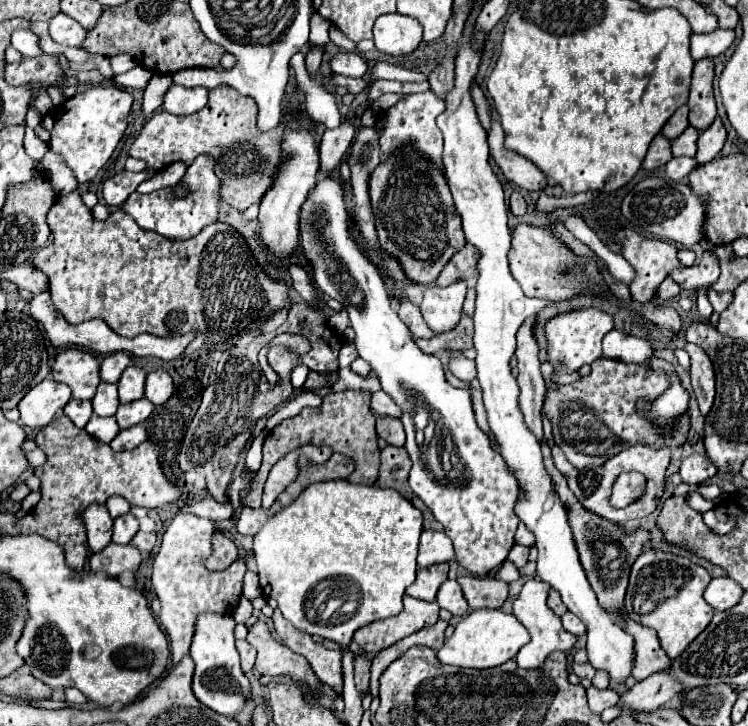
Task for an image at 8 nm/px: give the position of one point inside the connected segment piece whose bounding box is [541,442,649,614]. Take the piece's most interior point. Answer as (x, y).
(606, 552)

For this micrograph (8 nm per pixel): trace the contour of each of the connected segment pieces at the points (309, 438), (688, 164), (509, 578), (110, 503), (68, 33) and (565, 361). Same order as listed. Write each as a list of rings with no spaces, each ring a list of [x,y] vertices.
[[[343,390],[343,392],[331,392],[323,398],[323,404],[319,408],[305,408],[301,414],[295,418],[283,420],[279,426],[275,426],[263,444],[263,464],[257,472],[257,476],[251,482],[251,488],[247,496],[243,498],[243,506],[249,508],[259,508],[261,506],[261,494],[263,494],[263,484],[267,480],[269,470],[273,464],[283,458],[289,450],[303,446],[303,444],[325,444],[333,448],[333,452],[347,454],[357,462],[355,474],[351,474],[347,480],[353,484],[375,484],[377,474],[379,474],[379,444],[377,444],[377,432],[375,432],[375,416],[369,406],[353,406],[353,390]]]
[[[673,158],[665,166],[665,176],[669,180],[683,180],[697,166],[695,158]]]
[[[505,562],[503,568],[495,574],[495,578],[505,580],[505,582],[513,582],[513,580],[517,580],[517,576],[519,576],[519,572],[517,572],[517,568],[511,562]]]
[[[112,496],[106,502],[110,516],[115,519],[117,516],[127,514],[130,511],[130,504],[121,496]]]
[[[59,12],[57,16],[53,16],[49,20],[49,36],[61,46],[79,48],[83,44],[83,40],[85,40],[85,30],[73,18]]]
[[[585,308],[577,312],[569,312],[563,316],[555,316],[547,322],[547,340],[549,340],[549,362],[561,372],[579,370],[583,364],[593,364],[601,356],[601,340],[605,332],[613,330],[613,318],[599,308]]]

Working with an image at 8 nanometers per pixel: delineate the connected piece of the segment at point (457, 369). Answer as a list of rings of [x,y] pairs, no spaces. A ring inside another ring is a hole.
[[[453,356],[449,360],[449,368],[461,380],[473,380],[475,378],[475,362],[467,360],[463,356]]]

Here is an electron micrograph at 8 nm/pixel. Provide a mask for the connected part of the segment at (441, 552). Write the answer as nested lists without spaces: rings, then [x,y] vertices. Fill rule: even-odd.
[[[423,530],[419,556],[417,556],[419,568],[427,568],[431,564],[441,564],[451,560],[455,560],[455,554],[453,554],[453,542],[449,540],[449,536],[435,530]]]

